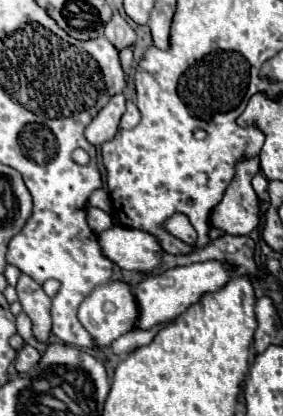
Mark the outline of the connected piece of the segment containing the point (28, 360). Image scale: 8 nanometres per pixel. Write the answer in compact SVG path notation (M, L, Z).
M24 345L16 357L16 371L20 373L30 371L38 363L38 359L40 359L40 353L32 345Z

